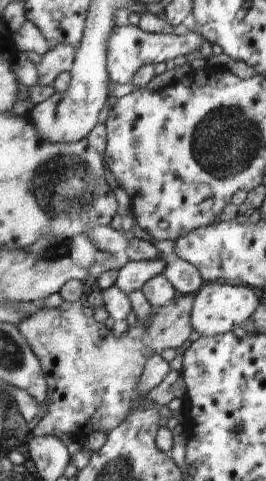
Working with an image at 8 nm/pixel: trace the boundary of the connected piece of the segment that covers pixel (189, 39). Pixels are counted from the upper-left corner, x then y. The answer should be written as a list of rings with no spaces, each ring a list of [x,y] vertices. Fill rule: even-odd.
[[[133,24],[115,26],[107,41],[107,75],[113,83],[131,83],[133,75],[139,71],[141,66],[156,65],[179,57],[179,55],[186,56],[194,51],[199,51],[204,40],[204,37],[191,31],[184,35],[154,34],[144,32]]]

